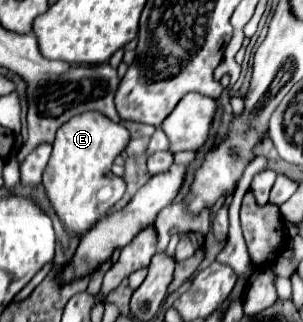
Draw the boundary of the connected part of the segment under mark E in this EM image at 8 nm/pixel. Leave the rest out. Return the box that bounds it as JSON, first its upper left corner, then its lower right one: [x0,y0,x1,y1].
[43,112,129,234]

